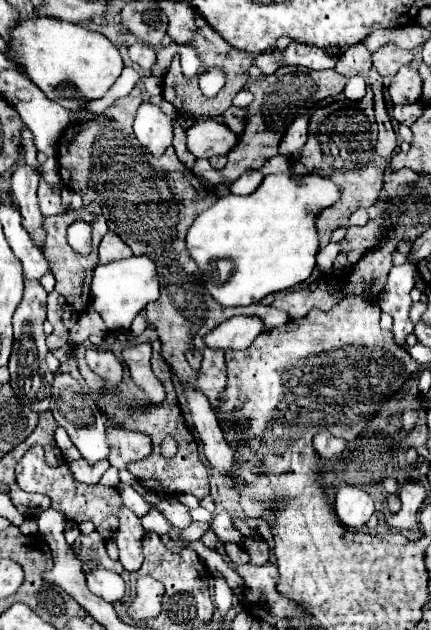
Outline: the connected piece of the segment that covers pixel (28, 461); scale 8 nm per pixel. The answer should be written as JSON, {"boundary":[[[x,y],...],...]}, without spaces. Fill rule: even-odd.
{"boundary":[[[34,445],[18,463],[16,467],[16,481],[18,487],[30,493],[42,493],[48,495],[52,501],[52,509],[60,511],[66,515],[66,519],[74,521],[74,523],[82,523],[82,521],[92,521],[96,525],[96,531],[102,537],[110,537],[112,533],[116,533],[116,511],[122,507],[122,497],[118,493],[118,489],[114,487],[104,487],[104,485],[86,485],[74,479],[68,463],[62,463],[58,467],[50,467],[44,461],[44,449],[40,445]]]}

